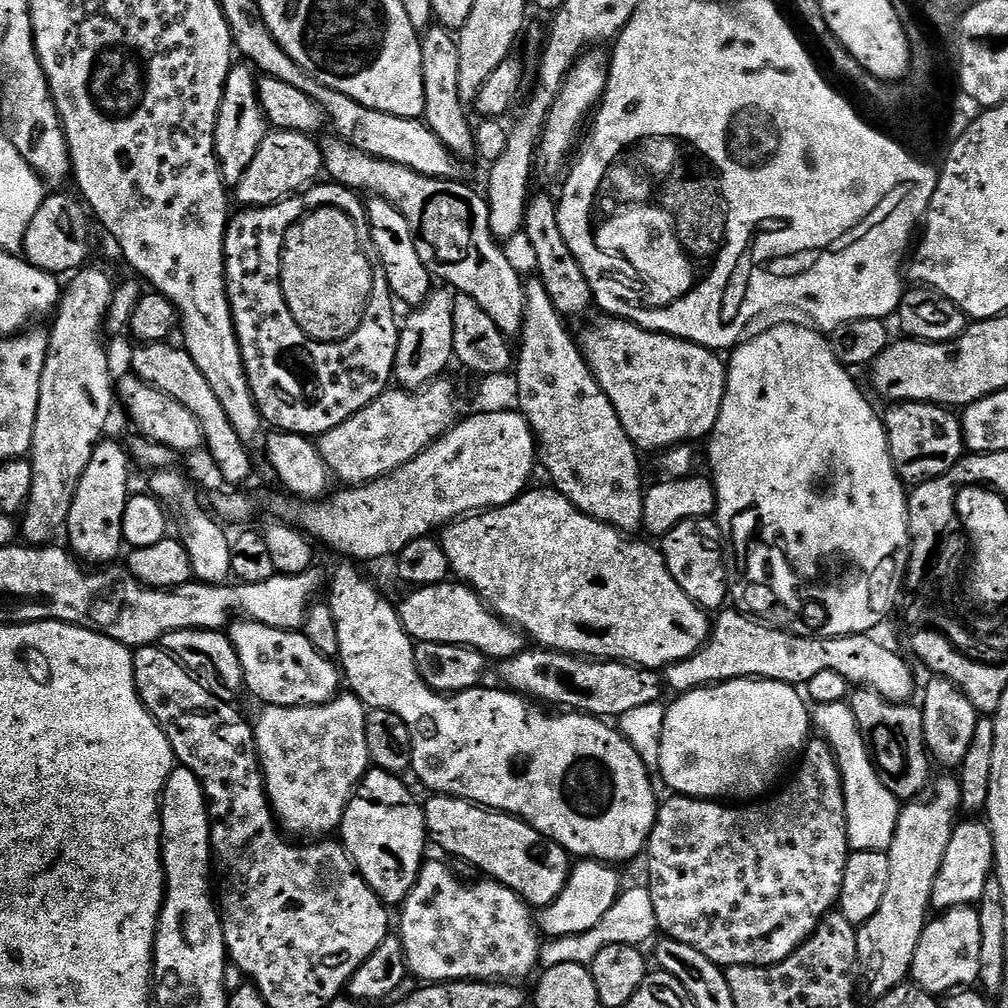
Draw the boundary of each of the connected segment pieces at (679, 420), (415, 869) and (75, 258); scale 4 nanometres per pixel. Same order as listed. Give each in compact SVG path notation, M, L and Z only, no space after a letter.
M604 318L601 324L590 325L581 336L579 334L578 343L589 370L613 403L626 434L637 449L667 450L673 444L703 441L711 433L714 422L718 422L728 374L725 361L719 360L716 357L719 355L713 349L689 340L680 340L677 336L648 332L631 320L619 318Z
M370 770L360 779L338 829L339 839L361 878L388 906L404 903L426 859L424 809L402 781L400 776Z
M45 195L42 206L38 206L38 214L34 214L30 226L26 226L22 256L38 270L53 274L72 274L89 263L93 221L90 219L89 209L73 196Z

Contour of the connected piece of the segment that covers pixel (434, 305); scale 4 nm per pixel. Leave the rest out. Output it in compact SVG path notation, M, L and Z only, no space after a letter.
M437 287L426 298L419 308L409 311L408 317L403 317L398 338L398 354L396 355L396 370L394 380L401 389L419 390L431 384L433 380L443 377L448 363L453 363L454 357L454 302L456 296L447 287Z

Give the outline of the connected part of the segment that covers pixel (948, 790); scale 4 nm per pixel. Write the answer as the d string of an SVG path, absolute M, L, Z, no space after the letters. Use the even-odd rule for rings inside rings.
M937 775L930 787L919 798L909 800L901 807L898 814L898 826L894 830L894 838L888 847L890 862L890 878L886 885L886 894L882 898L882 906L866 923L859 925L856 933L856 967L855 979L858 981L858 996L861 1001L871 1002L882 998L894 986L905 983L909 979L914 962L914 950L918 950L918 942L924 933L924 925L930 919L932 908L932 891L934 878L938 878L938 870L942 870L942 858L946 858L946 850L950 846L952 830L958 823L956 812L960 807L960 782L955 775Z

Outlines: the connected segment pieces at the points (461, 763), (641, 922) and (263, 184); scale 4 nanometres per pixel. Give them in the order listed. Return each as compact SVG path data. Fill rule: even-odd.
M344 562L330 576L326 588L326 602L332 608L334 626L338 626L338 663L344 667L344 676L352 687L349 689L363 704L369 709L390 710L406 722L412 739L411 771L416 772L429 793L456 796L525 820L534 830L561 844L572 858L621 866L647 849L658 799L648 777L650 770L634 754L634 746L626 742L621 732L603 719L575 710L561 711L561 716L547 716L543 707L528 708L529 701L523 695L500 686L481 686L455 694L436 692L426 686L418 674L416 644L402 626L397 605L391 604L351 566L356 567Z
M646 886L640 888L625 887L620 897L606 910L606 918L594 926L594 930L586 930L583 934L573 936L553 936L545 939L540 946L540 964L583 964L591 965L594 958L598 958L598 950L606 950L606 946L619 944L635 944L644 946L648 939L651 941L657 935L654 902L650 898L650 890Z
M269 131L258 146L258 154L254 154L254 162L246 166L246 174L242 174L239 184L234 188L234 200L244 208L264 208L267 204L276 204L287 196L294 196L305 188L317 183L324 172L324 154L319 143L315 144L313 137L307 132Z

